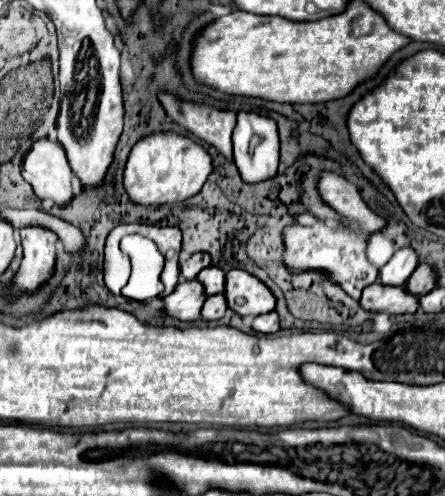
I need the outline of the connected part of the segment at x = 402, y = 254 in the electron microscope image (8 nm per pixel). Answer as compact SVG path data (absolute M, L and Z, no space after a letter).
M400 249L392 255L392 259L384 267L380 267L378 283L386 287L400 287L408 281L416 265L418 265L418 255L412 249Z

